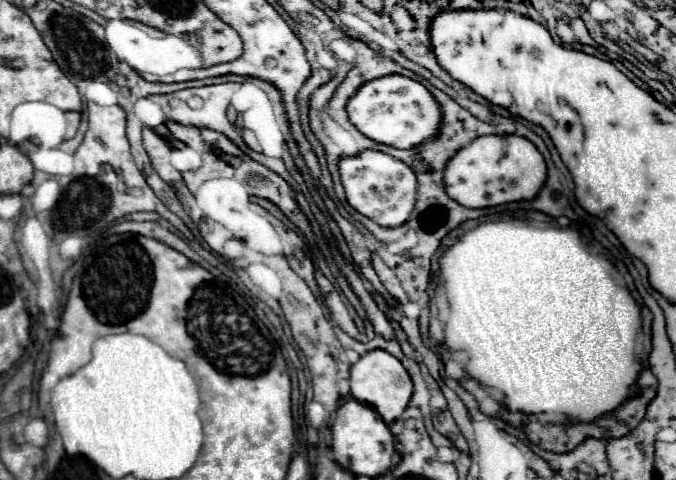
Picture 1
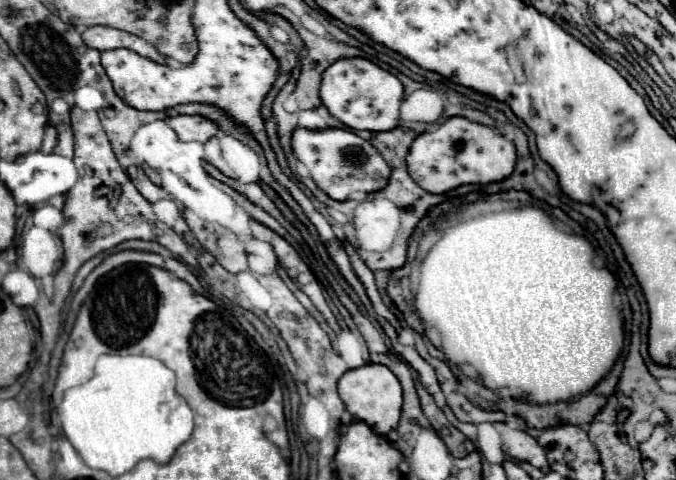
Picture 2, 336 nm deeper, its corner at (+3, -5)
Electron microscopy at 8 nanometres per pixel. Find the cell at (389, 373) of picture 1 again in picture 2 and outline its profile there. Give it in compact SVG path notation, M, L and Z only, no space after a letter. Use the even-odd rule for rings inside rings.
M366 364L362 368L348 370L338 380L338 392L346 410L354 416L354 420L366 422L376 434L386 436L390 430L398 426L400 410L402 410L402 386L386 366Z

